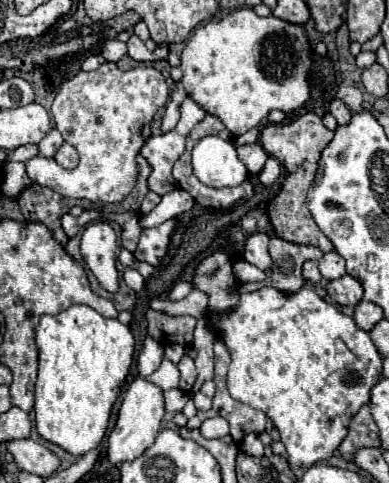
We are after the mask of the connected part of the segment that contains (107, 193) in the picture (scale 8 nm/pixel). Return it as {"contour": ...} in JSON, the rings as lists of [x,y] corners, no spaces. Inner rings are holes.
{"contour":[[[104,62],[98,70],[80,70],[60,86],[50,108],[56,128],[64,140],[78,150],[80,164],[74,170],[64,170],[54,160],[34,156],[26,162],[30,180],[66,198],[84,198],[104,204],[122,202],[138,182],[140,170],[136,156],[150,138],[150,122],[168,98],[168,84],[156,68],[138,66],[122,72],[114,62]]]}

